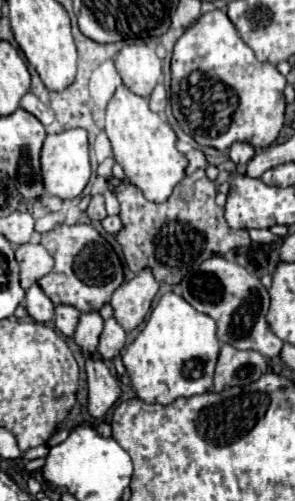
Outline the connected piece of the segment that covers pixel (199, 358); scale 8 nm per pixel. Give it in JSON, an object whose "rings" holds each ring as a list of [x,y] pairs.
{"rings":[[[170,291],[160,297],[146,327],[140,331],[134,343],[124,349],[122,361],[138,399],[144,403],[168,405],[178,397],[192,397],[212,389],[218,353],[220,341],[216,339],[214,319],[196,311],[184,301],[184,297]]]}

